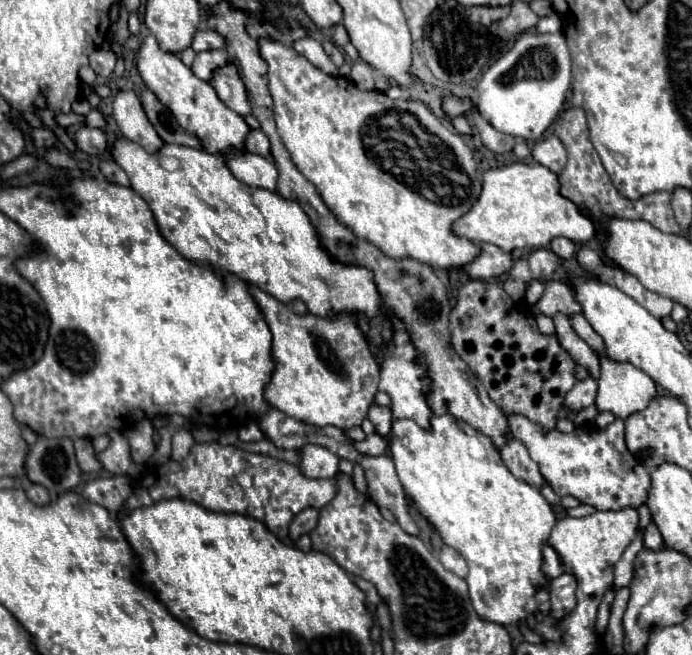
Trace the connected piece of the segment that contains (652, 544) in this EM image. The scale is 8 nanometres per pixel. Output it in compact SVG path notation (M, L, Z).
M649 523L645 529L643 529L643 549L651 549L651 551L661 551L663 549L663 537L657 529L655 523Z

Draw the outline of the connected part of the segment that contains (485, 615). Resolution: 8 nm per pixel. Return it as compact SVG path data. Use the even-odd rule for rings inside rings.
M449 413L433 415L427 431L411 419L395 419L391 431L391 455L403 489L411 495L417 511L441 533L445 545L457 549L467 559L469 575L465 581L477 615L483 621L499 625L517 625L537 609L547 615L549 581L541 571L541 547L547 543L557 517L537 487L523 483L509 473L491 439ZM469 437L479 439L479 453L469 451Z

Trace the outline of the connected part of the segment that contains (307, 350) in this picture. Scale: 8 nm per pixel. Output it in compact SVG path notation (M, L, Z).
M249 285L249 293L255 299L257 307L263 313L263 319L267 321L271 333L273 333L273 343L271 343L271 357L275 363L275 369L271 373L269 383L263 389L265 401L283 411L285 415L299 419L303 423L311 423L317 427L333 425L339 429L351 429L361 425L361 421L367 417L367 409L377 393L379 385L379 365L375 357L371 355L367 341L363 333L359 331L355 319L349 313L339 313L337 317L317 317L313 313L297 315L287 303L277 301L275 297L267 295L259 287Z

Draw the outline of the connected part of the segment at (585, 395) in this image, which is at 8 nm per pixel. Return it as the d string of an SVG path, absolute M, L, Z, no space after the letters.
M587 375L585 379L577 381L575 387L565 395L563 399L563 405L569 407L571 411L579 411L583 407L589 407L595 403L595 387L597 387L597 381Z

